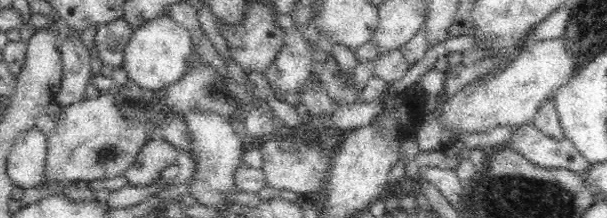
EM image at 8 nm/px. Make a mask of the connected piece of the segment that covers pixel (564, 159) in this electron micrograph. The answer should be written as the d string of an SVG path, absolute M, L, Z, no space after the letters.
M532 122L514 128L504 147L515 150L542 168L566 169L580 175L586 172L589 164L572 141L566 137L556 140L546 136Z

